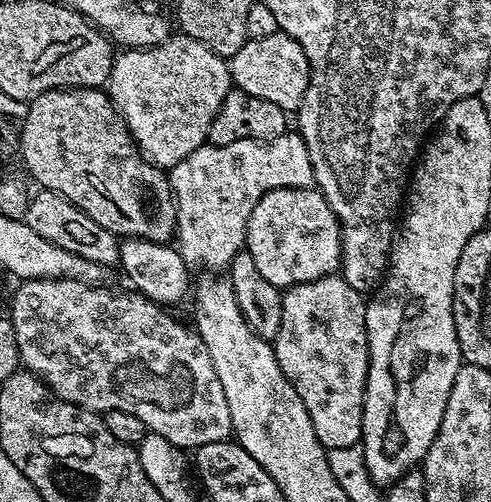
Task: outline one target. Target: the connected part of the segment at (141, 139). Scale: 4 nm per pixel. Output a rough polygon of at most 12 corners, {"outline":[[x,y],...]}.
{"outline":[[181,32],[118,53],[107,93],[142,155],[209,142],[228,61]]}

